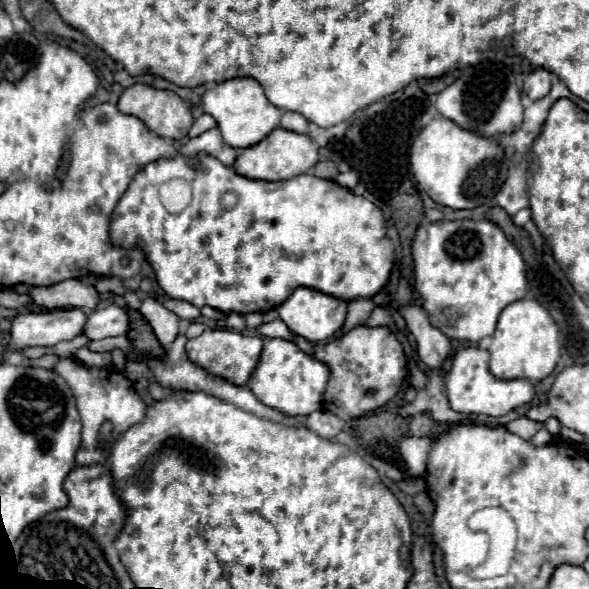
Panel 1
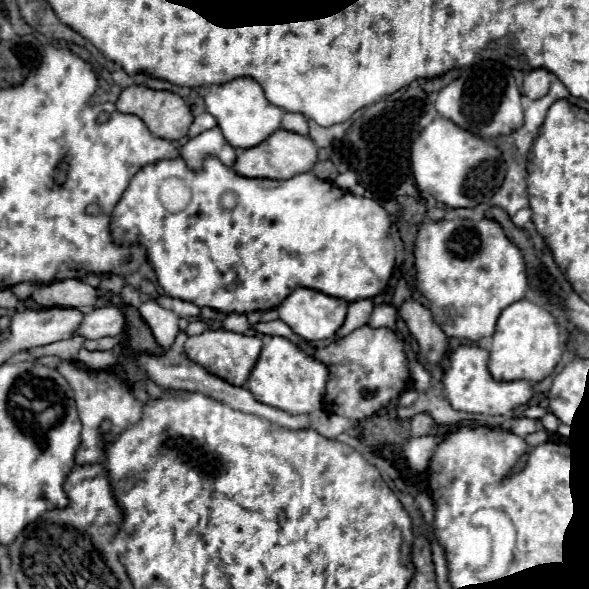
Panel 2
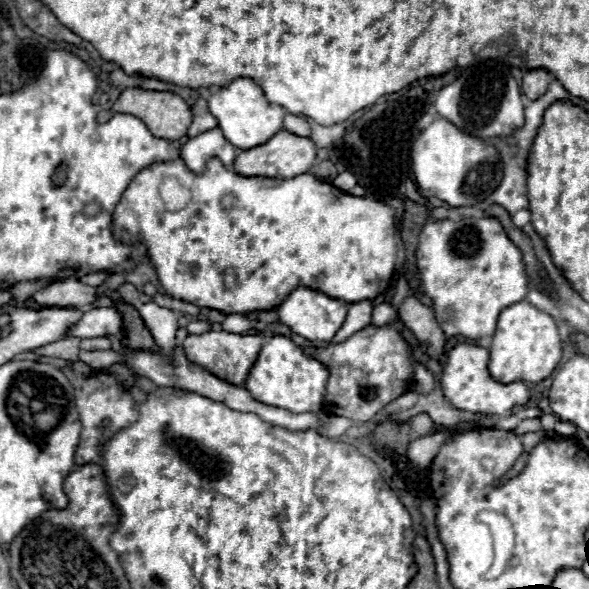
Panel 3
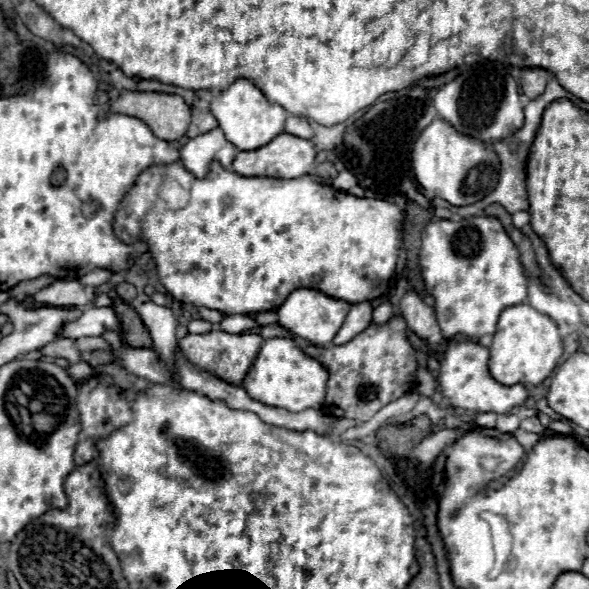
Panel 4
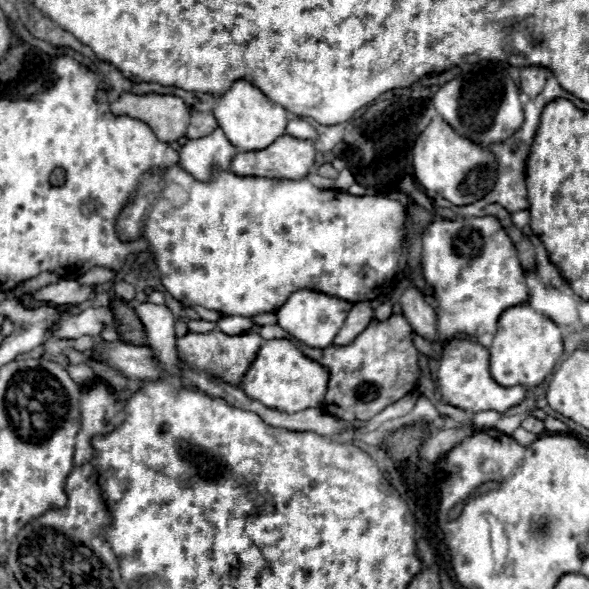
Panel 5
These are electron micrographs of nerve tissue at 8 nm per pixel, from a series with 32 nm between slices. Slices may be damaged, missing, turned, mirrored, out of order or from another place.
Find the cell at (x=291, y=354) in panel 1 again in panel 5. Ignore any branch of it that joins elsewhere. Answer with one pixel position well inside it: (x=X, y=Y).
(x=282, y=378)

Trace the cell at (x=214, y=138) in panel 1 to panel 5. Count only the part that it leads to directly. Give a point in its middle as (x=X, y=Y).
(x=199, y=158)

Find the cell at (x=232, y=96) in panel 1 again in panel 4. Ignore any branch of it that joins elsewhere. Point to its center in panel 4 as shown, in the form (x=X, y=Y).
(x=250, y=122)

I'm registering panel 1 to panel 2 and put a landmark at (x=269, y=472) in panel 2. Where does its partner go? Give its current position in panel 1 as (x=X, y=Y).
(x=269, y=472)

